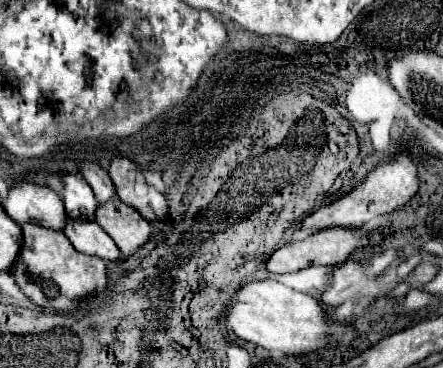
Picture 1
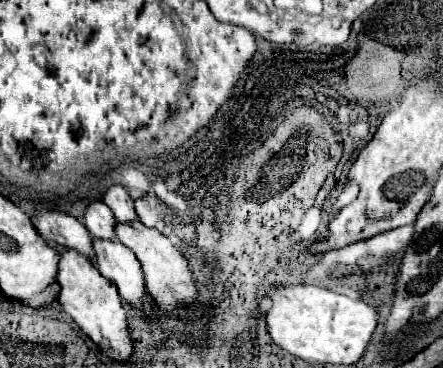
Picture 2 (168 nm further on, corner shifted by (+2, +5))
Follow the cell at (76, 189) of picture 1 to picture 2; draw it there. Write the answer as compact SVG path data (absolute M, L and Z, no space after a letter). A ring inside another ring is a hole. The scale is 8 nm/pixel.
M92 202L86 212L84 212L84 224L88 228L88 232L94 238L100 240L114 240L114 228L116 228L116 218L112 214L112 210L104 204L104 202Z

